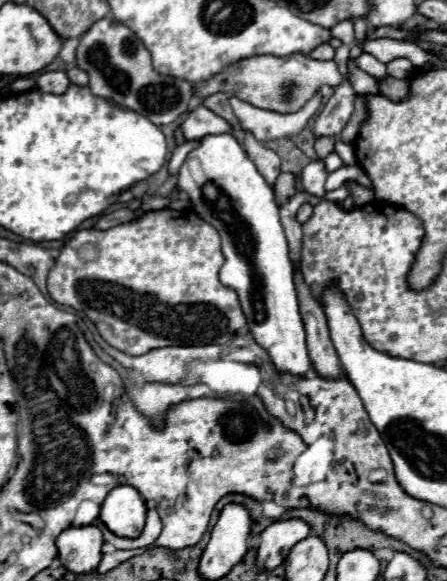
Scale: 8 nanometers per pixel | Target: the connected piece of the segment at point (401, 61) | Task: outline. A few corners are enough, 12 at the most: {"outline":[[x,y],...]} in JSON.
{"outline":[[394,58],[388,74],[408,78],[414,74],[414,64],[408,58]]}

